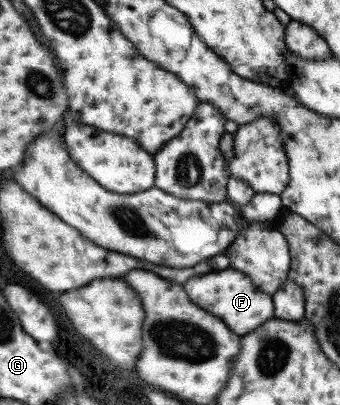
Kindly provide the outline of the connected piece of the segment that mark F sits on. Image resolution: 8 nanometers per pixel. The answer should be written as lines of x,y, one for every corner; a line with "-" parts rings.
223,268
219,273
191,277
183,283
189,299
201,309
219,318
233,333
245,335
269,320
272,315
272,297
259,289
244,273
233,268

